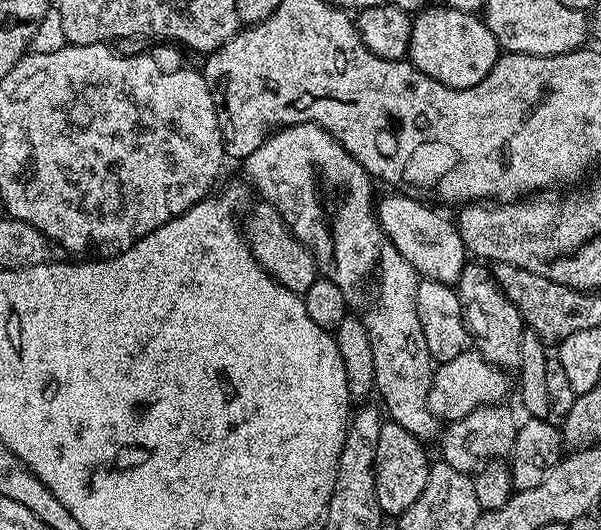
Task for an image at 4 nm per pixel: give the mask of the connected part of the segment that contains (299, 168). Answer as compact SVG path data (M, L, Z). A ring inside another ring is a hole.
M282 126L276 132L270 133L251 156L243 160L245 174L249 177L248 185L258 190L260 201L291 200L291 194L297 194L297 188L309 188L311 194L317 194L319 198L327 198L327 202L335 202L345 210L349 206L349 232L345 230L345 236L349 238L349 248L341 254L345 254L339 260L335 260L335 272L331 270L326 276L331 284L339 287L343 292L343 300L346 307L356 317L360 318L363 328L367 328L371 340L371 356L375 356L375 390L381 393L380 405L384 413L394 422L398 422L411 436L422 440L436 439L439 434L439 420L429 411L429 389L433 383L433 371L435 363L429 349L427 340L423 340L423 328L419 324L415 296L417 295L417 283L419 275L417 269L391 244L391 240L383 232L381 221L377 218L375 197L373 198L374 179L344 148L319 126Z

